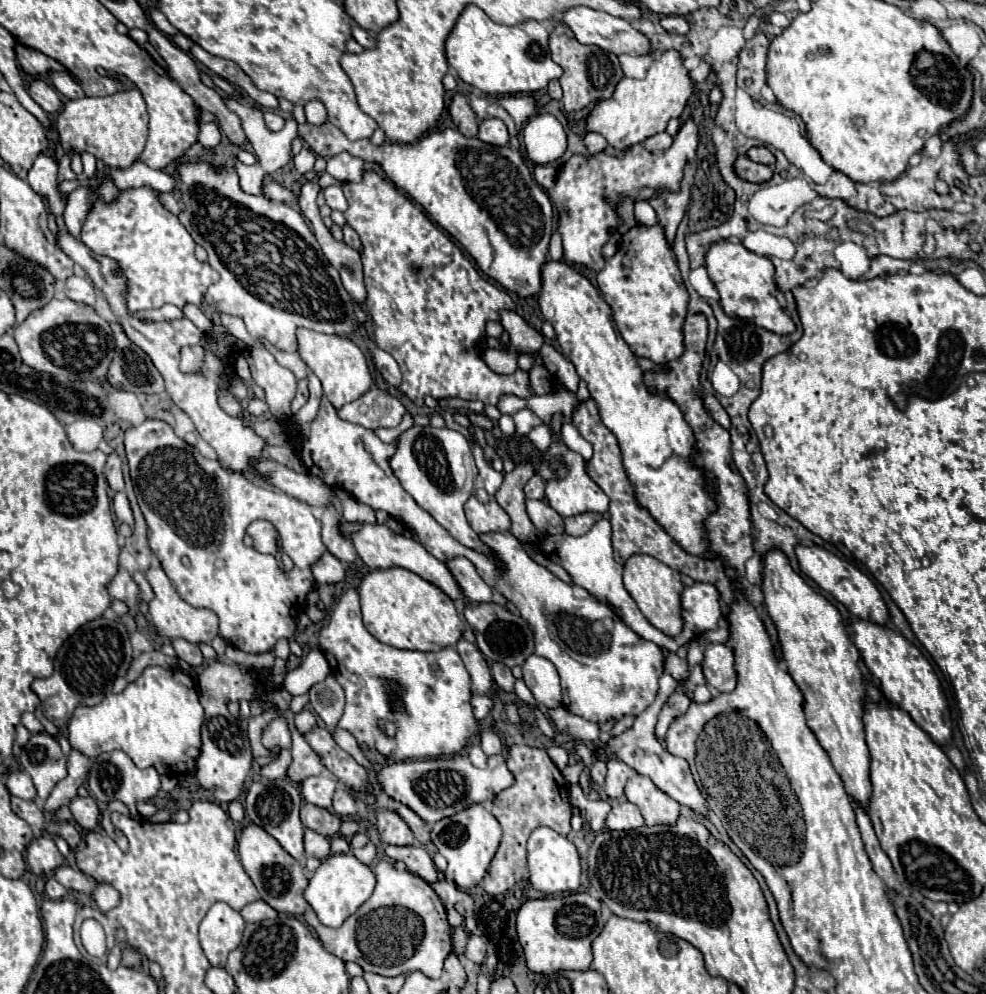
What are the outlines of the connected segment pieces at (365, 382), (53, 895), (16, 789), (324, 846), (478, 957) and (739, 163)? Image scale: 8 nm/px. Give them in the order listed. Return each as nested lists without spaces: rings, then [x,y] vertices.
[[[299,329],[297,331],[297,343],[299,343],[301,359],[321,379],[323,393],[335,405],[335,409],[343,407],[345,403],[359,399],[359,395],[369,391],[373,379],[371,379],[371,373],[367,367],[367,359],[361,353],[361,349],[349,337],[325,335],[325,333],[317,333],[311,329]]]
[[[53,877],[47,879],[47,885],[45,885],[45,893],[49,899],[61,899],[67,895],[67,889],[63,885],[59,885]]]
[[[15,771],[15,773],[7,773],[5,779],[5,787],[11,795],[19,797],[19,799],[35,799],[35,787],[31,783],[31,777],[25,771]]]
[[[305,829],[303,843],[305,843],[305,855],[307,857],[315,857],[321,861],[329,857],[329,839],[327,837],[323,837],[311,829]]]
[[[469,935],[467,947],[465,947],[465,955],[475,965],[483,965],[483,961],[485,961],[485,941],[479,935]]]
[[[737,157],[735,163],[733,163],[733,167],[735,167],[735,173],[741,179],[751,181],[751,183],[765,183],[765,181],[769,181],[773,177],[771,167],[755,163],[755,161],[747,159],[747,157]]]

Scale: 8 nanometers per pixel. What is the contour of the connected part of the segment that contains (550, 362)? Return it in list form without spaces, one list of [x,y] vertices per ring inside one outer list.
[[[543,345],[541,351],[539,351],[545,367],[551,371],[551,375],[563,383],[569,391],[575,391],[577,393],[577,387],[579,387],[579,377],[575,373],[575,367],[567,360],[559,351],[555,351],[551,345]]]

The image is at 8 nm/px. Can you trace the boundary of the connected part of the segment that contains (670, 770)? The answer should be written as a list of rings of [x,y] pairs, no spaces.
[[[667,671],[659,677],[659,693],[657,693],[657,699],[655,703],[643,711],[633,727],[629,727],[623,735],[619,737],[613,737],[607,745],[605,745],[605,753],[603,757],[607,759],[607,755],[617,755],[617,759],[621,759],[623,763],[627,763],[629,767],[633,767],[637,773],[641,775],[647,775],[659,789],[663,789],[667,795],[671,795],[675,801],[679,801],[681,805],[689,807],[693,813],[701,815],[701,817],[709,817],[709,809],[707,809],[707,803],[705,803],[705,797],[701,795],[701,791],[697,789],[695,781],[693,781],[693,775],[689,771],[689,763],[681,757],[675,757],[671,753],[667,753],[667,749],[657,741],[655,737],[655,723],[657,723],[657,715],[663,707],[663,703],[669,699],[669,695],[677,689],[677,681],[671,679],[671,675],[667,675]]]

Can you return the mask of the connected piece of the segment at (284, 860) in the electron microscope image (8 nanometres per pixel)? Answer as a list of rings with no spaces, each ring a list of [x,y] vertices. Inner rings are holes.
[[[249,823],[239,839],[239,859],[247,871],[247,875],[251,877],[251,881],[255,883],[261,899],[271,905],[275,911],[279,913],[287,913],[287,915],[301,915],[305,913],[305,909],[309,907],[303,891],[307,887],[307,877],[303,875],[303,869],[299,865],[299,861],[295,861],[265,829]]]

